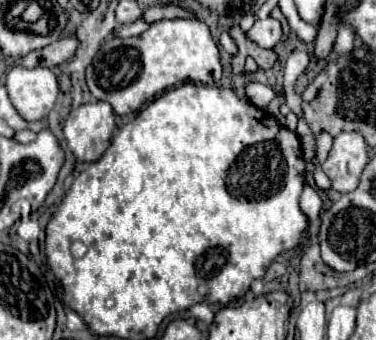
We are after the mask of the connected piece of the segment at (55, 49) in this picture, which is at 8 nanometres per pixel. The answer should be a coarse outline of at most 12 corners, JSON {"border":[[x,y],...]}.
{"border":[[75,36],[61,38],[23,58],[25,68],[53,66],[75,54]]}

